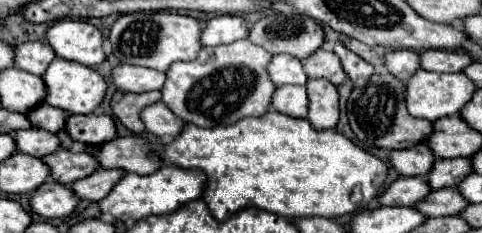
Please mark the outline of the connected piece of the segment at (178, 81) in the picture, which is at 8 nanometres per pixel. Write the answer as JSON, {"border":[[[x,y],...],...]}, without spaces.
{"border":[[[248,39],[230,45],[202,47],[192,61],[176,61],[166,71],[162,85],[162,101],[166,107],[186,123],[198,127],[232,125],[242,117],[262,117],[274,95],[276,85],[268,79],[266,65],[272,55]]]}

